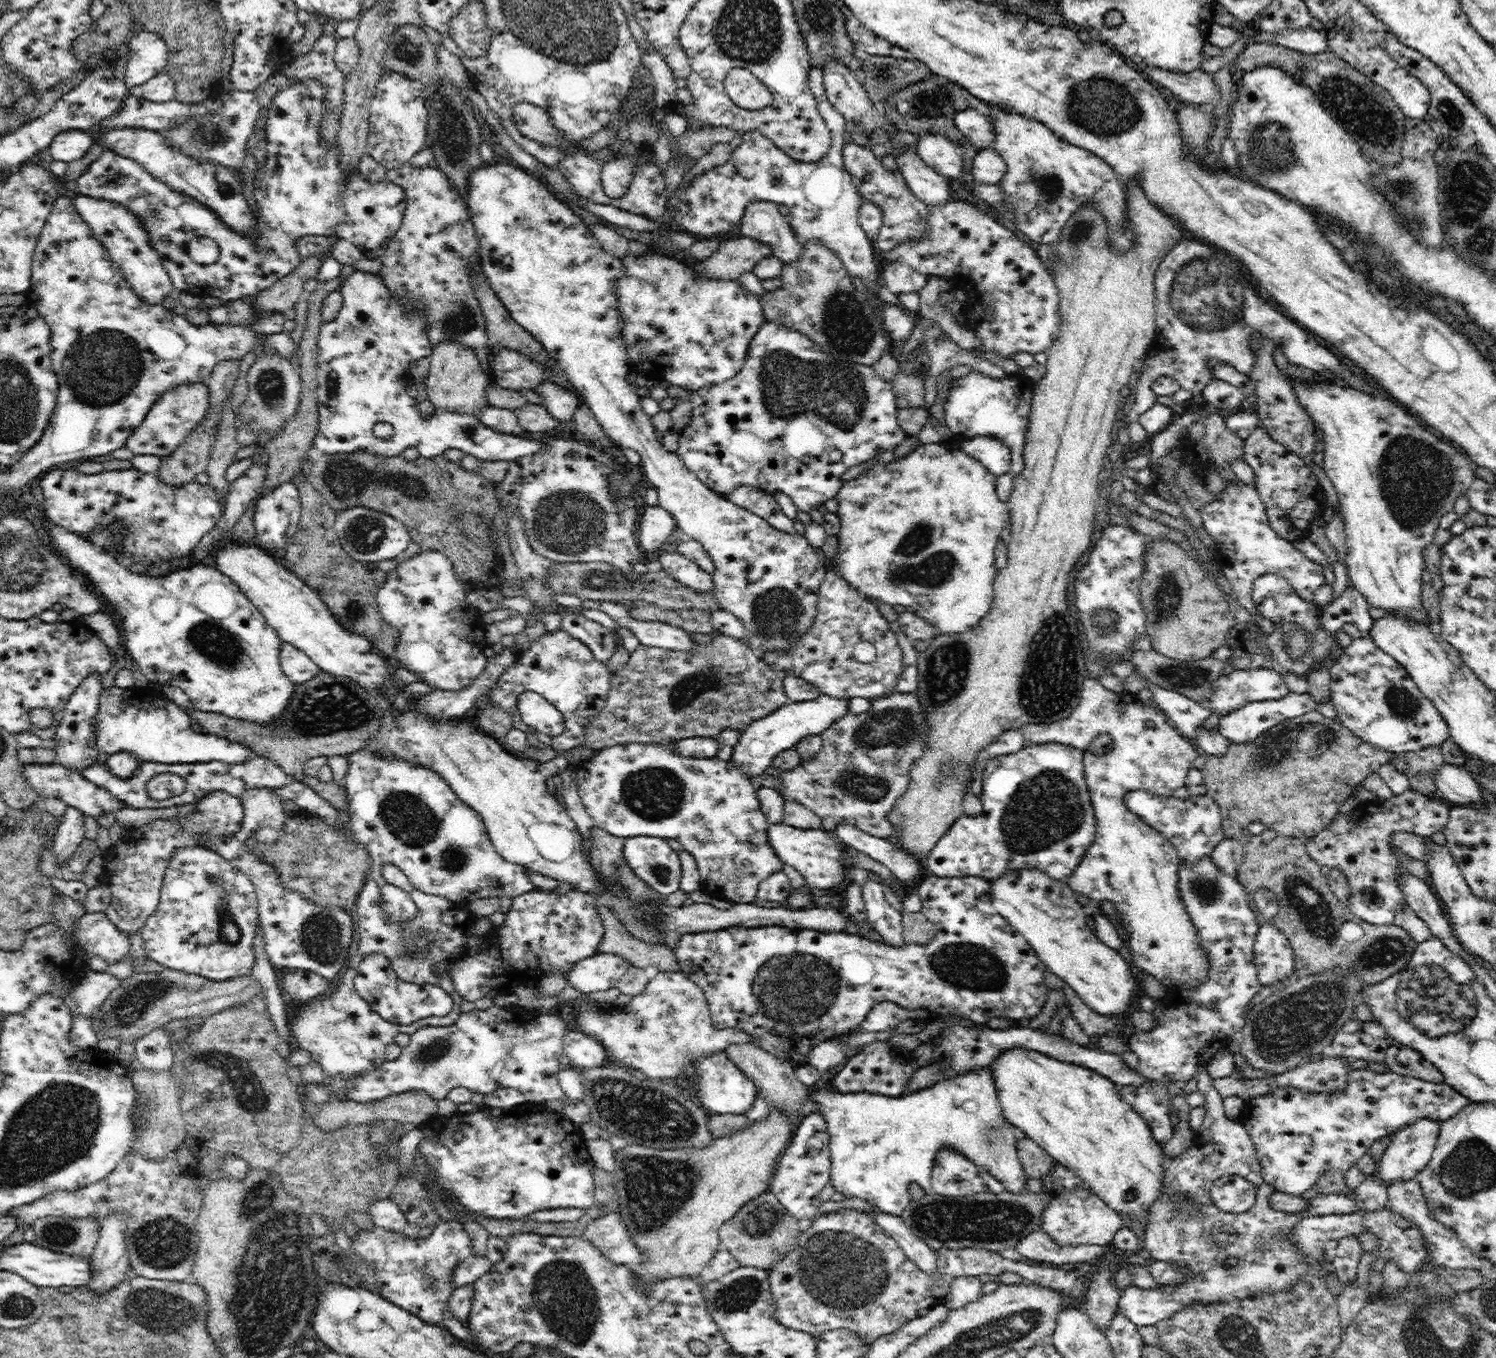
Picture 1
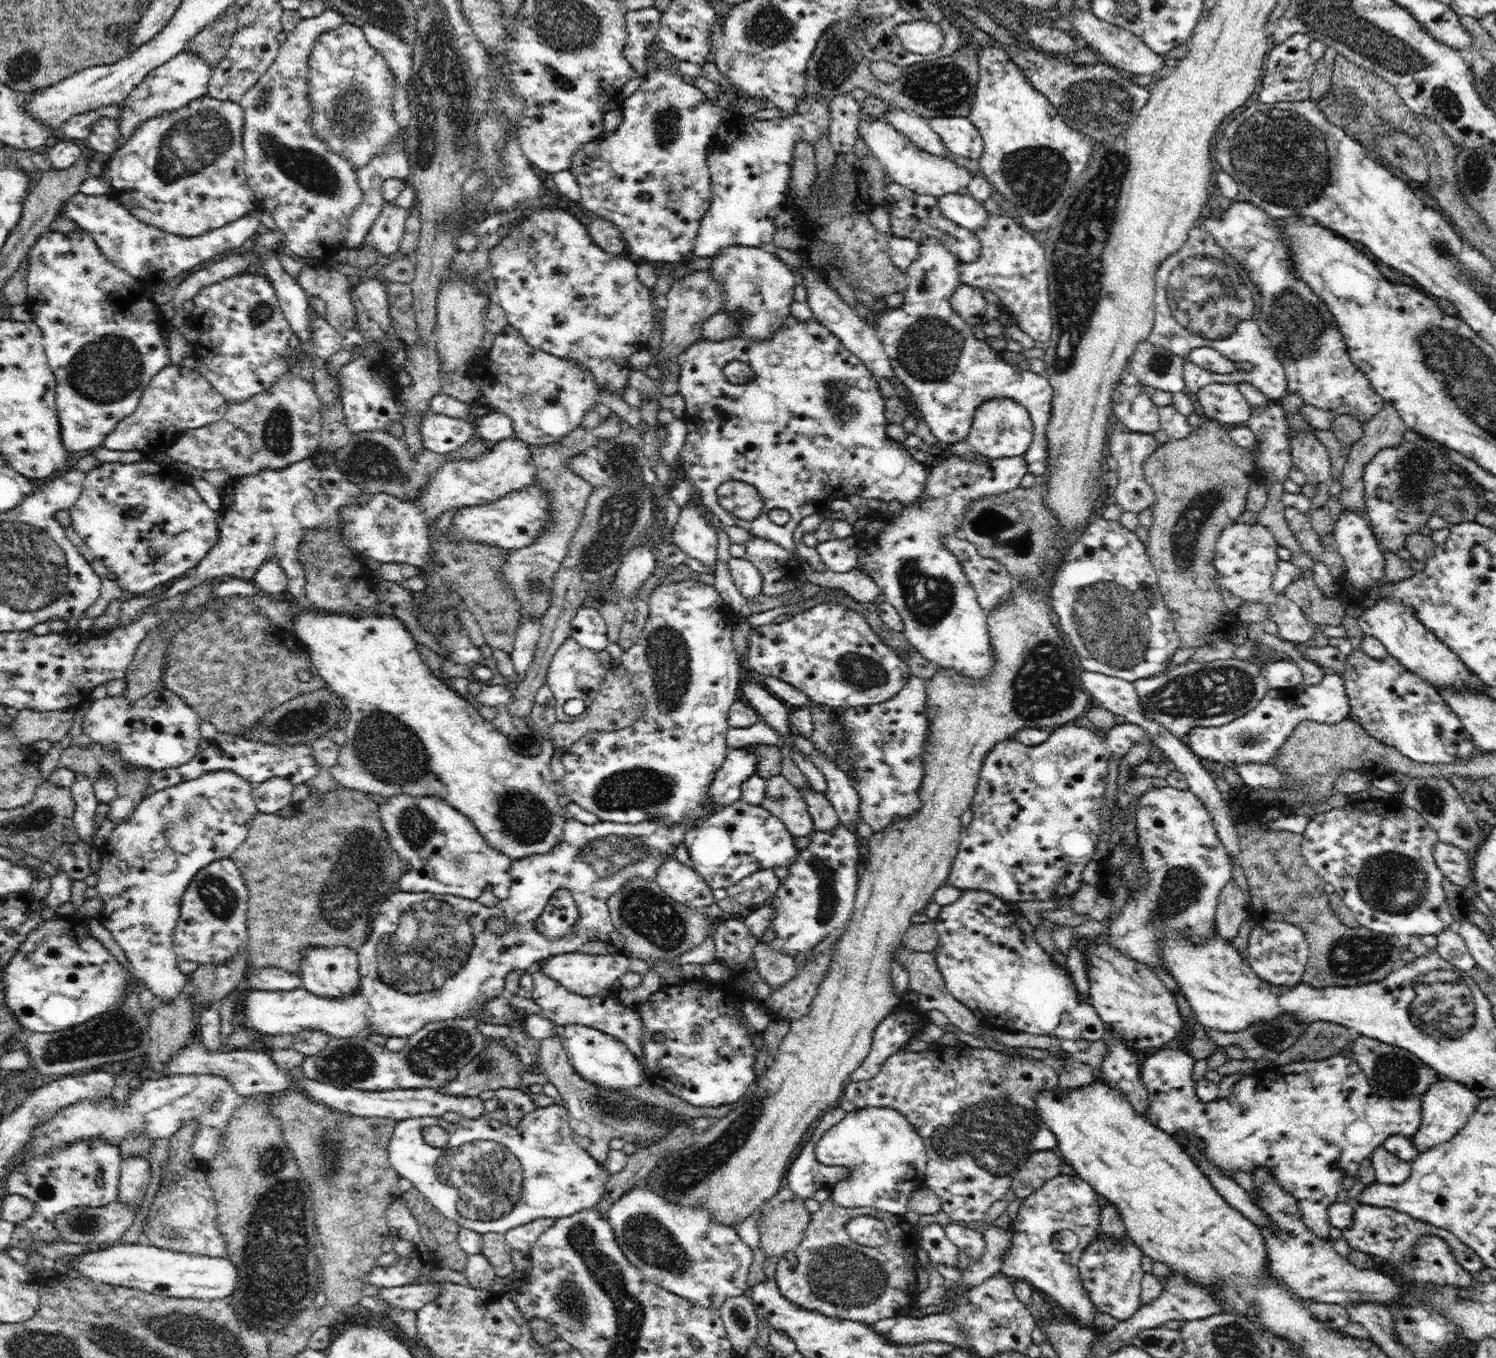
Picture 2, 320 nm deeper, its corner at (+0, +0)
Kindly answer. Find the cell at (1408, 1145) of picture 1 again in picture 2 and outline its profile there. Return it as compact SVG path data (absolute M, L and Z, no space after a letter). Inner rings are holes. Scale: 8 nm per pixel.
M1439 1075L1439 1079L1430 1085L1430 1088L1421 1097L1420 1126L1411 1137L1416 1151L1419 1153L1426 1152L1429 1148L1436 1147L1437 1144L1442 1145L1466 1126L1468 1116L1480 1104L1480 1097L1474 1095L1470 1090L1470 1087L1444 1075Z

